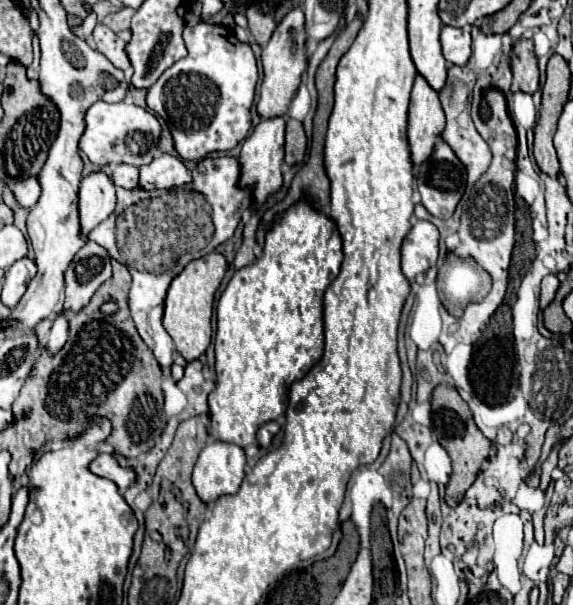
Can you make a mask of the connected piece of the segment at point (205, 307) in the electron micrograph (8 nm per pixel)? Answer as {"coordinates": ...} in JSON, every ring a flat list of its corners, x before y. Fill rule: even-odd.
{"coordinates":[[213,251,201,259,193,259,187,267,171,281,167,297,165,297,165,311,163,311,163,327,175,341,175,349,183,355,185,361,197,359,211,343,211,317,213,317,213,299,215,291,219,289,221,279,225,277,227,261,221,253]]}

